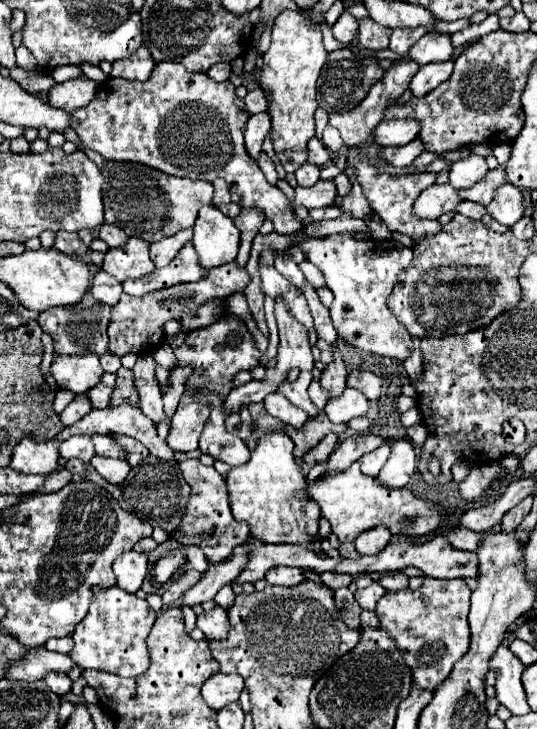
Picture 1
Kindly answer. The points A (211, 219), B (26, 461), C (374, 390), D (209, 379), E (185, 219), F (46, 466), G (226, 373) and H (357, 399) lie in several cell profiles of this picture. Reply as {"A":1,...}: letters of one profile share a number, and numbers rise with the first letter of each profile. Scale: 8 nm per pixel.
{"A":1,"B":2,"C":3,"D":4,"E":5,"F":2,"G":4,"H":6}

